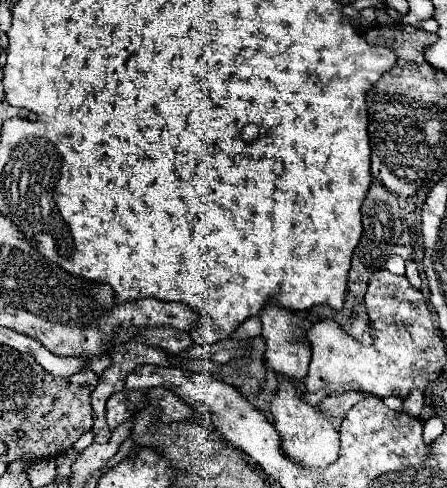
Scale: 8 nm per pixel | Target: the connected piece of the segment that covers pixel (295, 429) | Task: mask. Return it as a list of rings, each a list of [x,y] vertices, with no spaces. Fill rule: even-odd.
[[[285,381],[277,391],[271,403],[271,415],[273,425],[281,437],[281,449],[293,463],[305,469],[323,469],[339,457],[339,433],[335,431],[331,421],[321,411],[317,411],[317,407],[311,407],[301,399],[291,381]]]

